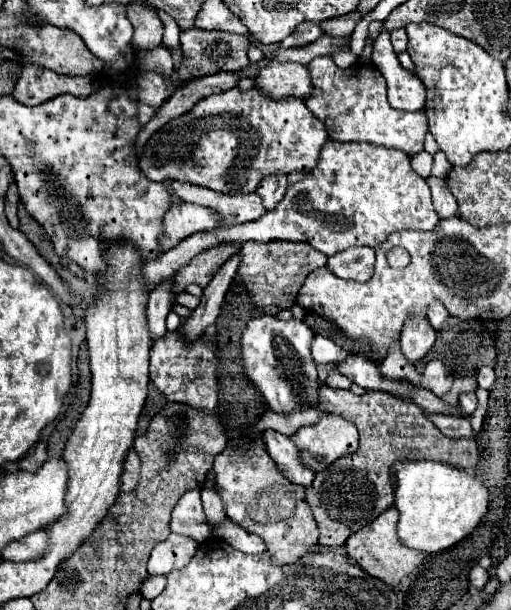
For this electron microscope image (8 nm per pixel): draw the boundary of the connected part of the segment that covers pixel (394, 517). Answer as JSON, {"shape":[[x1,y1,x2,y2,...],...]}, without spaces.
{"shape":[[392,505,390,509,386,509,386,513,380,513,370,525,362,527,354,535,350,535,350,539,346,541,348,557,354,559,368,575,378,577,378,579,386,581,388,585,398,585,402,577,410,575,424,561,422,551,402,545,402,541,396,533,396,523,398,523,398,509]]}

